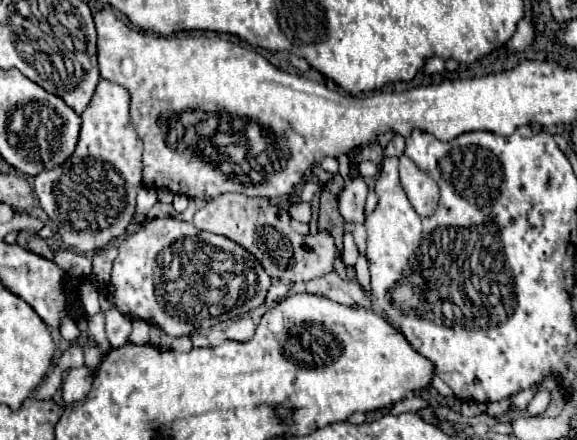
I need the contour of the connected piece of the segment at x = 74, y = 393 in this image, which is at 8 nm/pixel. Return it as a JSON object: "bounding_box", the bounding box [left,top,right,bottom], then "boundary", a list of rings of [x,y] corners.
{"bounding_box":[62,367,92,403],"boundary":[[[78,367],[78,369],[70,369],[70,373],[64,379],[62,385],[62,403],[74,403],[74,401],[82,401],[86,397],[86,393],[90,391],[90,381],[92,381],[92,369],[90,367]]]}

